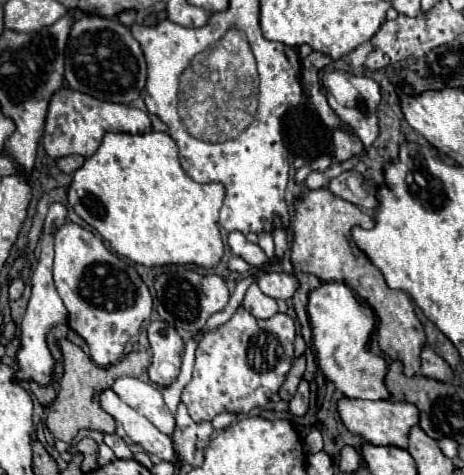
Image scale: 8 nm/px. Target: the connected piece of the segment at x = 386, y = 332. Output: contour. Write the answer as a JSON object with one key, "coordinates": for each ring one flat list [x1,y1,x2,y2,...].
{"coordinates":[[327,188,305,190,303,196,295,200,293,216,293,244,291,244,291,264,297,274,313,274,321,282,343,282,359,298,363,298,377,316,377,338,379,348,393,360,403,362,403,372,407,376,419,374,419,352,425,344,425,332,415,316,413,302,403,290,391,290,385,284,379,268,355,246,351,240,351,228,371,228,373,218,363,214,355,204,341,200]]}

